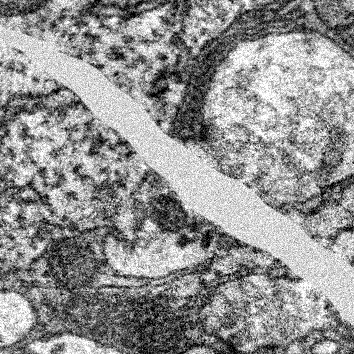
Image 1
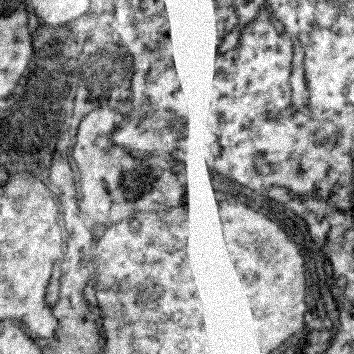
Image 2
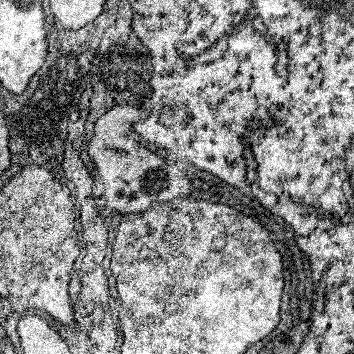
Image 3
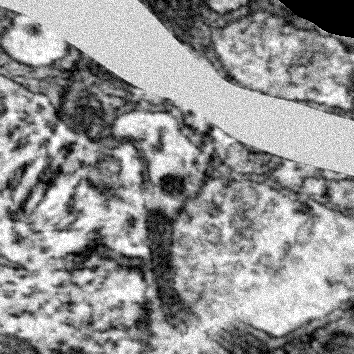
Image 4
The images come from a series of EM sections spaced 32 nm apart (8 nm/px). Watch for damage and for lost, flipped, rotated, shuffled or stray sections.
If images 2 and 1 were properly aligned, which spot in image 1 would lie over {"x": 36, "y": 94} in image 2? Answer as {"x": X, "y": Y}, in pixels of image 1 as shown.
{"x": 112, "y": 325}

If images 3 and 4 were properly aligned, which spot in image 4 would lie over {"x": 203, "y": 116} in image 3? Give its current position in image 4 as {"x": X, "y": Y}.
{"x": 94, "y": 205}

